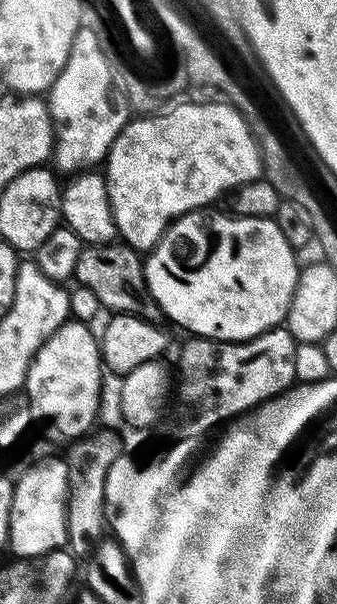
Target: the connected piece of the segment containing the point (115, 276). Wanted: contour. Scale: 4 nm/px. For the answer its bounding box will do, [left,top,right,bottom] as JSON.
[74,242,162,324]

